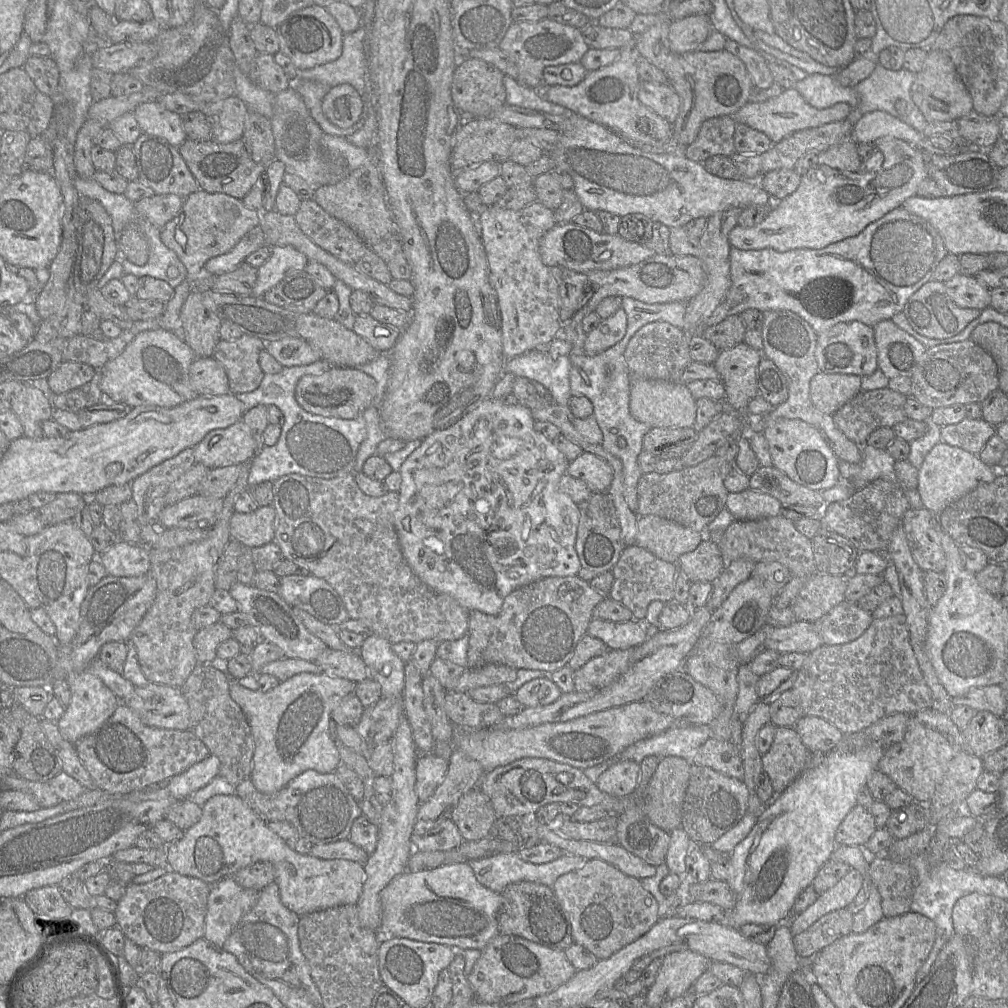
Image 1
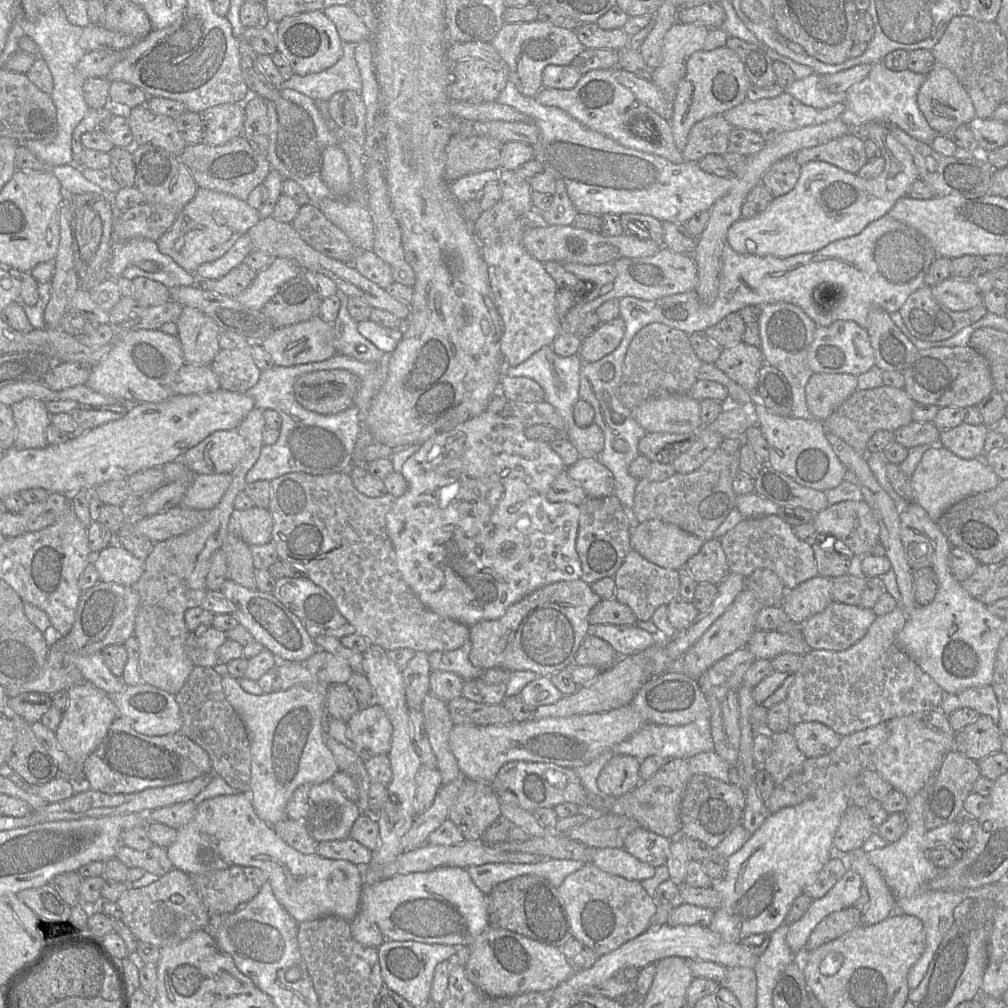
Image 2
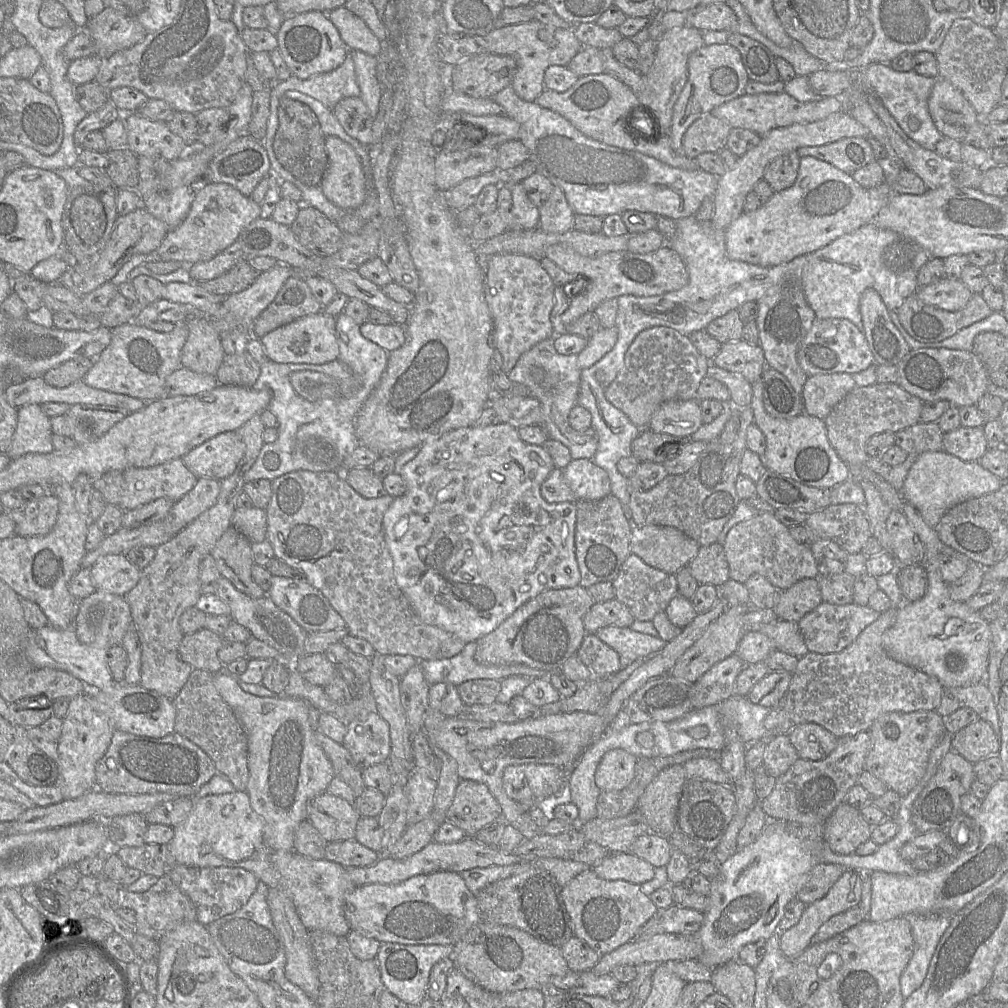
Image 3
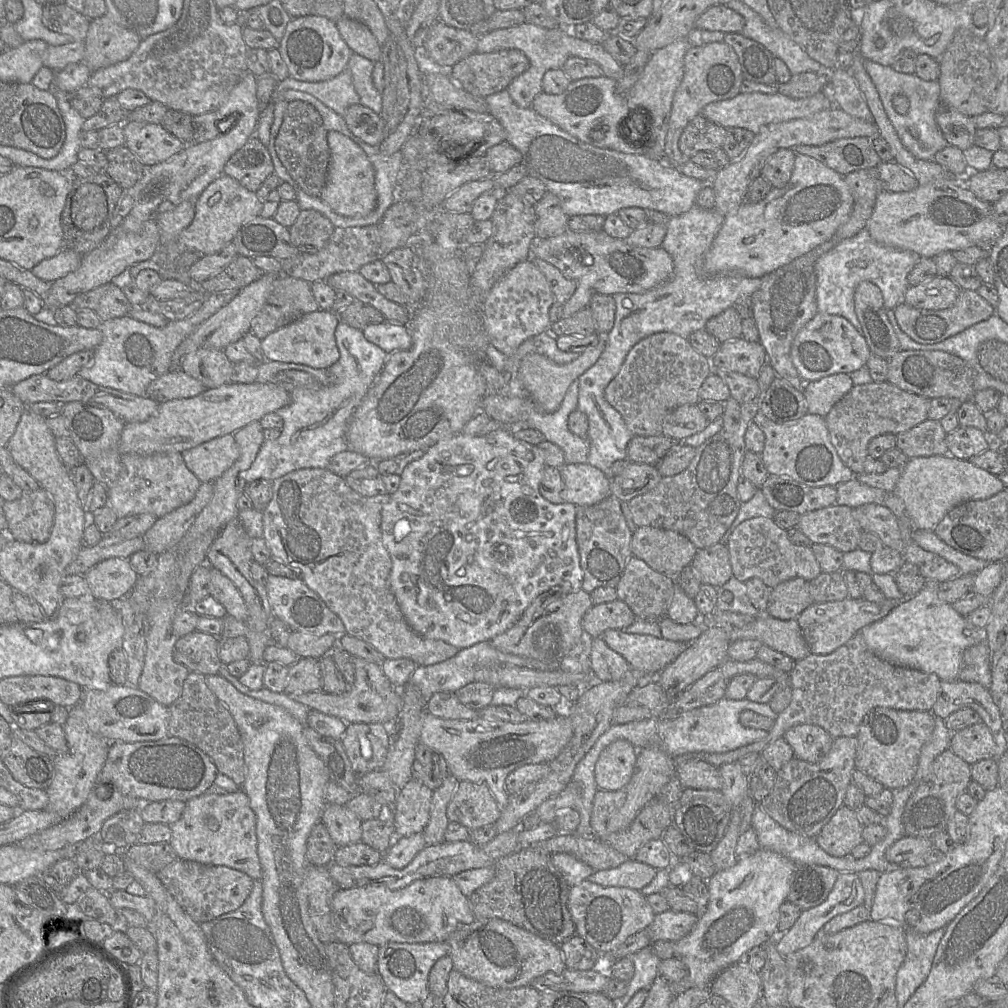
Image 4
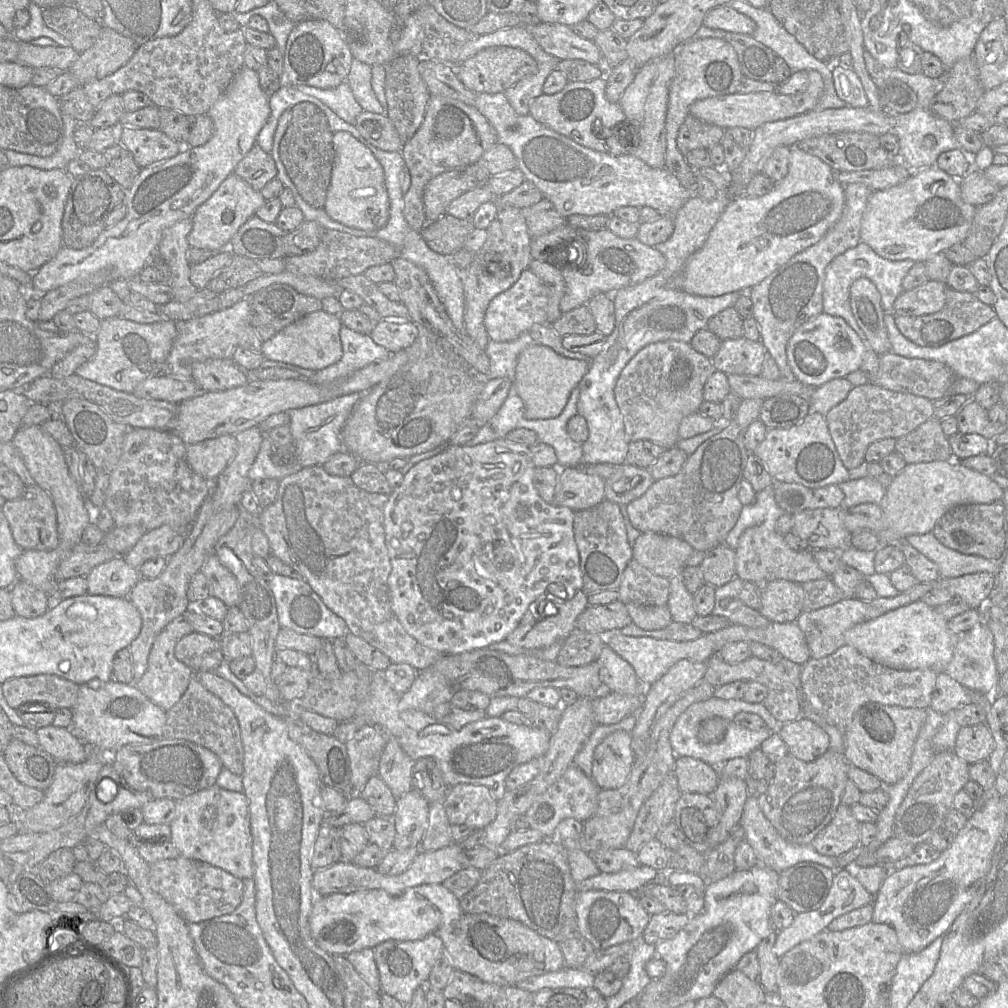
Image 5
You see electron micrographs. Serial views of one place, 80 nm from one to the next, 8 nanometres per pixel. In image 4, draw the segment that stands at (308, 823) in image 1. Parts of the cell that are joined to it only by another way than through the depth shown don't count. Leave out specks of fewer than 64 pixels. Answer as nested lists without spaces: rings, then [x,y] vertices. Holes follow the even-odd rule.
[[[327,804],[322,812],[321,822],[337,847],[361,841],[362,820],[346,806]]]

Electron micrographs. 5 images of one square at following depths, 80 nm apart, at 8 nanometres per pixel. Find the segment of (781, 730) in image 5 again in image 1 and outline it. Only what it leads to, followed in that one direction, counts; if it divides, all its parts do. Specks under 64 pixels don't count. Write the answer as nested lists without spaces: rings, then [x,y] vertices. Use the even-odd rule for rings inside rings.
[[[803,716],[794,728],[812,753],[828,753],[835,749],[844,737],[835,725],[817,716]]]

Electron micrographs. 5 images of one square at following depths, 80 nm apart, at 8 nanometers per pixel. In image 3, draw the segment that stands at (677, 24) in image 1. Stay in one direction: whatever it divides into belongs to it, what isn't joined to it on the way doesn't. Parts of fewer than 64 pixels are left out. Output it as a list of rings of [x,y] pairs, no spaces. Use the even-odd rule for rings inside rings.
[[[691,25],[668,30],[658,40],[654,62],[644,75],[642,89],[636,93],[640,106],[652,116],[652,122],[649,119],[642,120],[643,126],[637,126],[637,135],[656,140],[657,136],[660,138],[659,132],[669,134],[674,104],[688,80],[688,58],[703,45],[703,32]],[[645,132],[648,133],[647,136]]]

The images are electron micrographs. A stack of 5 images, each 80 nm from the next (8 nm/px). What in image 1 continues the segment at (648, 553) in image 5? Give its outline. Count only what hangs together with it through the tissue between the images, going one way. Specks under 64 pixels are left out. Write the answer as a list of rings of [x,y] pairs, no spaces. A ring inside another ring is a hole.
[[[646,515],[638,518],[635,544],[663,561],[677,564],[682,554],[694,551],[705,538],[703,532]]]

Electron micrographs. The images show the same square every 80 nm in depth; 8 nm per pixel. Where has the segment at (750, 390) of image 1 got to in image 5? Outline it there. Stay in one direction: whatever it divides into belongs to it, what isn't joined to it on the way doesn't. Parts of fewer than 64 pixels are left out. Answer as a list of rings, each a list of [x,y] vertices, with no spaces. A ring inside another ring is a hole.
[[[746,337],[726,339],[712,358],[714,369],[725,374],[759,376],[763,362],[768,355],[761,341],[752,341]]]

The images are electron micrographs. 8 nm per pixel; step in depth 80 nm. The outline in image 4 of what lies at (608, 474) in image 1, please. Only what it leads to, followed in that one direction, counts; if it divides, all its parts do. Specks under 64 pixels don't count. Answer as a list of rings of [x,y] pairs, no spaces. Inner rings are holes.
[[[589,463],[565,464],[561,468],[562,503],[596,504],[610,495],[610,478]]]

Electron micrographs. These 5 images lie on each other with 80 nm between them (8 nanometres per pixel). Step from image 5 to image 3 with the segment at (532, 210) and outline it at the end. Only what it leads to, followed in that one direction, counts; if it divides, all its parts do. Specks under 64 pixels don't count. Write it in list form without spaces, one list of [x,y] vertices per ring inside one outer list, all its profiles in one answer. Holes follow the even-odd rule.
[[[554,186],[548,200],[539,208],[538,227],[549,233],[565,233],[573,229],[574,216],[563,190]]]

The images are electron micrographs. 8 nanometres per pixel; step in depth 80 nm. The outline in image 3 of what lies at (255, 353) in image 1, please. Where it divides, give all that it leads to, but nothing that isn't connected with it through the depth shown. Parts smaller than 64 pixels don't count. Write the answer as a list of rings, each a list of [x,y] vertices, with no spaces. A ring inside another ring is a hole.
[[[247,352],[226,355],[215,374],[219,385],[252,387],[260,376],[260,365]]]

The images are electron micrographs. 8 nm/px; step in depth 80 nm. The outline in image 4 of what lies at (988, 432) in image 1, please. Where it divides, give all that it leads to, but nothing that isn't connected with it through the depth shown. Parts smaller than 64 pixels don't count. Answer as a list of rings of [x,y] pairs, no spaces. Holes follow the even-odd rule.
[[[959,426],[948,433],[945,439],[948,454],[960,460],[970,460],[994,446],[993,439],[987,433],[975,427]]]

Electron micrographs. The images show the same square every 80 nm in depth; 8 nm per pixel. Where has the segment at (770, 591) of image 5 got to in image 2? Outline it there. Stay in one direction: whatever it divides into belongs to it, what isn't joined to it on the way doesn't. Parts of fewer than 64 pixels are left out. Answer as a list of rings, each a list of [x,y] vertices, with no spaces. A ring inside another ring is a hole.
[[[817,575],[787,590],[780,605],[792,622],[802,624],[832,602],[832,579]]]

